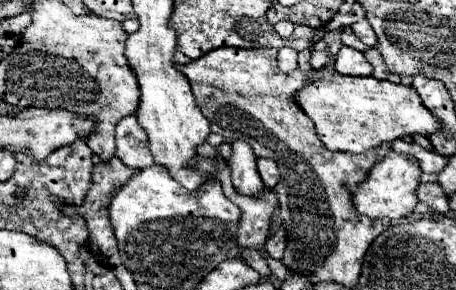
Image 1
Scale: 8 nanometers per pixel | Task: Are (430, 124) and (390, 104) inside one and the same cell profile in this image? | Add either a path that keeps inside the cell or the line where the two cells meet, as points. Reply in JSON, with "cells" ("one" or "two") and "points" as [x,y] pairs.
{"cells":"one","points":[[409,112]]}

